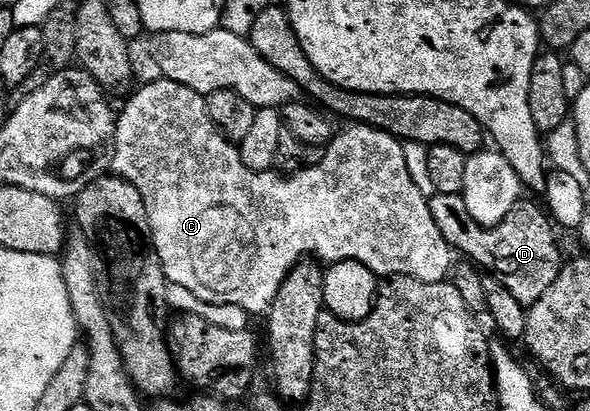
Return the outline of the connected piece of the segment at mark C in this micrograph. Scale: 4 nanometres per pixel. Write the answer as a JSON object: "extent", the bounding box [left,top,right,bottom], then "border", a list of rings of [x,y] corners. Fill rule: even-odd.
{"extent":[111,28,454,315],"border":[[[217,28],[202,35],[190,35],[182,31],[170,31],[169,33],[157,33],[152,40],[152,61],[160,68],[160,73],[169,79],[158,79],[140,88],[125,105],[116,123],[115,131],[112,131],[112,169],[111,172],[117,177],[126,179],[142,195],[142,203],[146,203],[146,215],[152,232],[152,247],[155,249],[158,259],[162,263],[162,271],[169,285],[186,287],[186,291],[194,291],[198,299],[215,305],[229,305],[230,307],[242,307],[250,315],[267,314],[268,309],[274,303],[274,295],[278,295],[278,287],[286,279],[288,272],[305,259],[315,259],[320,263],[331,263],[334,261],[357,261],[370,271],[374,271],[377,278],[387,279],[390,277],[413,277],[422,279],[426,283],[438,283],[449,276],[454,264],[453,250],[448,248],[446,239],[442,239],[442,232],[438,231],[433,216],[430,215],[428,198],[414,187],[414,179],[410,179],[410,171],[406,171],[406,155],[404,146],[397,138],[391,137],[389,133],[370,125],[349,124],[335,134],[328,142],[325,151],[325,159],[322,163],[308,168],[303,168],[299,173],[281,175],[275,171],[266,173],[255,173],[252,168],[242,163],[239,148],[228,141],[220,133],[220,128],[210,118],[208,100],[205,95],[214,91],[229,89],[240,93],[242,99],[250,99],[261,109],[275,109],[283,107],[289,101],[301,100],[302,94],[298,83],[294,79],[286,79],[282,71],[270,67],[258,51],[254,51],[251,40],[230,35],[230,31]]]}

